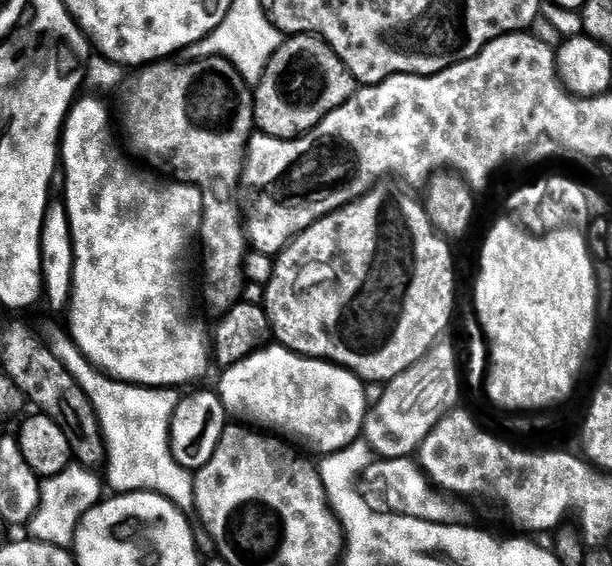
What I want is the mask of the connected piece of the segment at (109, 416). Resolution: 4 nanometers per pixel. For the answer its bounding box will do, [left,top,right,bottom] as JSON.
[40,316,182,493]

